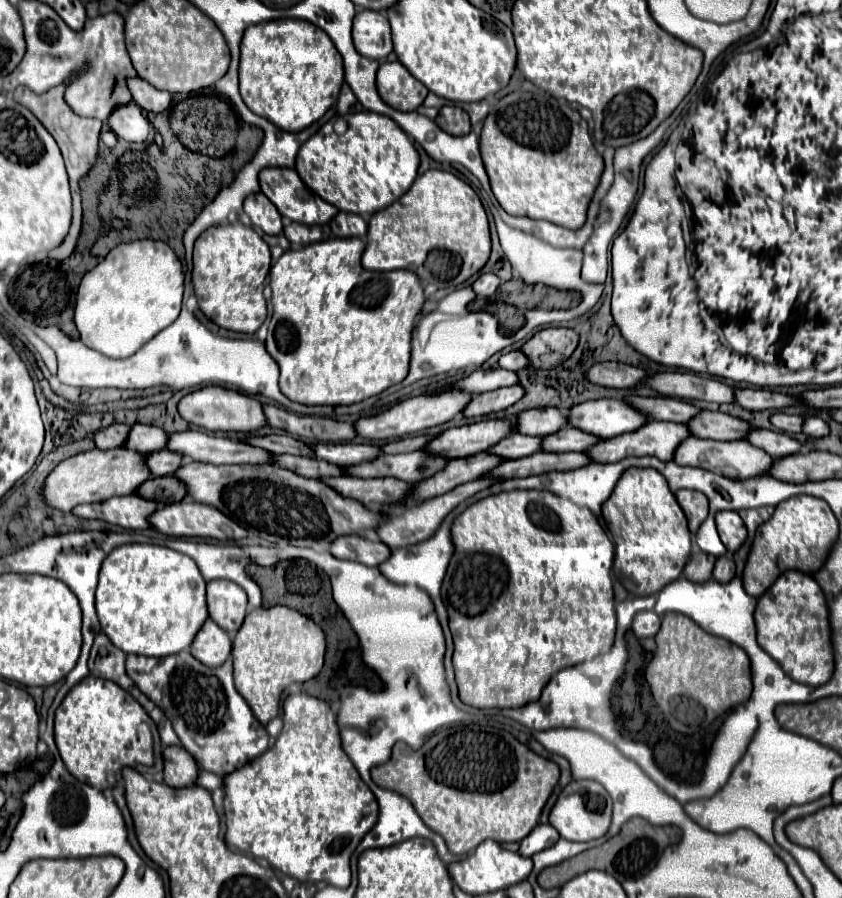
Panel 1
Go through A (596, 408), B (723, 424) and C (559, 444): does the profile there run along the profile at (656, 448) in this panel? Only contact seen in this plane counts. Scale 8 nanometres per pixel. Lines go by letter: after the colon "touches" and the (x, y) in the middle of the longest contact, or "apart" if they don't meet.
A: touches (626, 432)
B: touches (689, 430)
C: touches (593, 445)

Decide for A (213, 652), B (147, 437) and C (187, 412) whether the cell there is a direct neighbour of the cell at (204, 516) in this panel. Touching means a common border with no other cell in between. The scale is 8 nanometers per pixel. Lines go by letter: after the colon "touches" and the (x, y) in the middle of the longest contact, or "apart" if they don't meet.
A: apart
B: apart
C: apart

